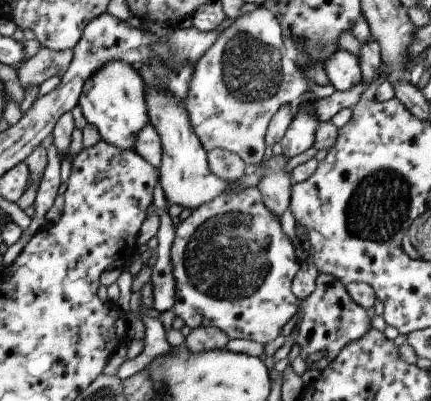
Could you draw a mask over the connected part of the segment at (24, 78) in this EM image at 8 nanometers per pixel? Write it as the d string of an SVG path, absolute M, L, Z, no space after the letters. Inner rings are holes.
M39 48L35 55L27 58L16 68L19 85L24 91L29 91L31 87L41 85L45 79L53 75L61 77L71 58L71 50L55 51L49 48Z

